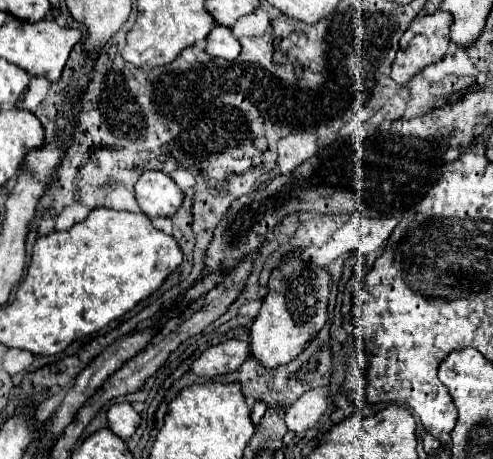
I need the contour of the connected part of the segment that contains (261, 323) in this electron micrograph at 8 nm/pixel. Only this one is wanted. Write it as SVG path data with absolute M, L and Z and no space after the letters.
M290 256L280 270L272 272L260 314L250 326L250 352L264 368L278 368L292 362L306 344L316 338L328 320L326 306L330 284L332 278L326 270L312 268L306 260L296 256Z

